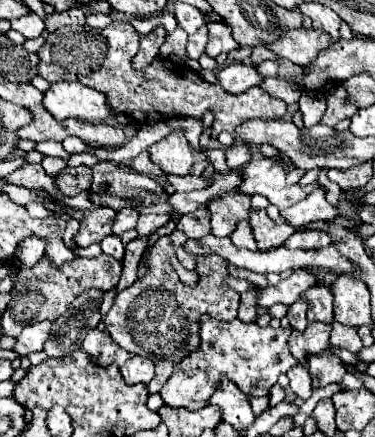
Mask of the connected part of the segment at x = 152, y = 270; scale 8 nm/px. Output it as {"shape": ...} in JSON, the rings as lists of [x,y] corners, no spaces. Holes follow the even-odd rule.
{"shape":[[[181,230],[161,236],[147,252],[149,270],[145,278],[137,280],[121,294],[117,294],[115,304],[103,318],[107,332],[121,348],[135,350],[135,354],[147,356],[155,362],[155,378],[147,384],[149,392],[159,392],[159,388],[169,380],[177,362],[199,346],[199,328],[203,314],[226,322],[237,318],[239,294],[225,286],[225,276],[229,276],[227,262],[223,258],[217,258],[217,254],[197,258],[195,272],[199,272],[201,280],[195,288],[179,282],[179,276],[171,268],[169,258],[177,252],[177,248],[183,246],[185,240],[187,238],[185,234],[181,234]],[[165,286],[177,288],[167,290]]]}

